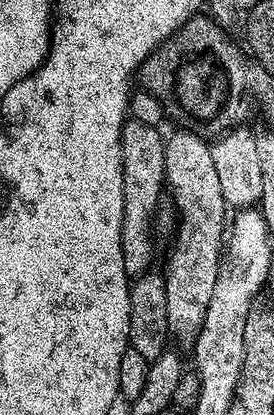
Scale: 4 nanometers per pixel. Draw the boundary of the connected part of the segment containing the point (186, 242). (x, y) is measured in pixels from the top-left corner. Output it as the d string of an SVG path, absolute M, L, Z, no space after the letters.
M181 128L165 139L166 144L166 180L168 194L174 197L174 210L178 213L178 231L174 234L174 243L170 246L170 259L166 262L166 303L168 304L168 324L170 334L178 337L186 345L193 347L198 339L200 328L204 324L204 316L208 312L208 304L212 300L212 288L216 288L218 263L224 253L224 235L228 230L228 207L224 200L224 192L220 192L220 176L212 161L211 143L191 130Z

